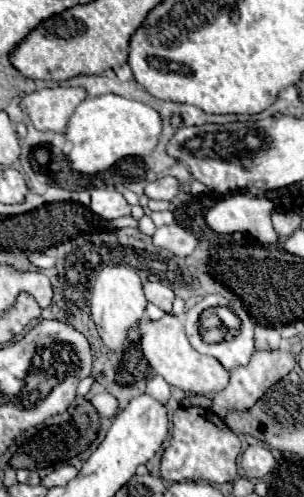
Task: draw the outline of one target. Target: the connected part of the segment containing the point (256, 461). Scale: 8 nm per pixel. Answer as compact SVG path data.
M249 446L241 456L241 468L247 478L263 478L275 468L275 458L265 446Z

